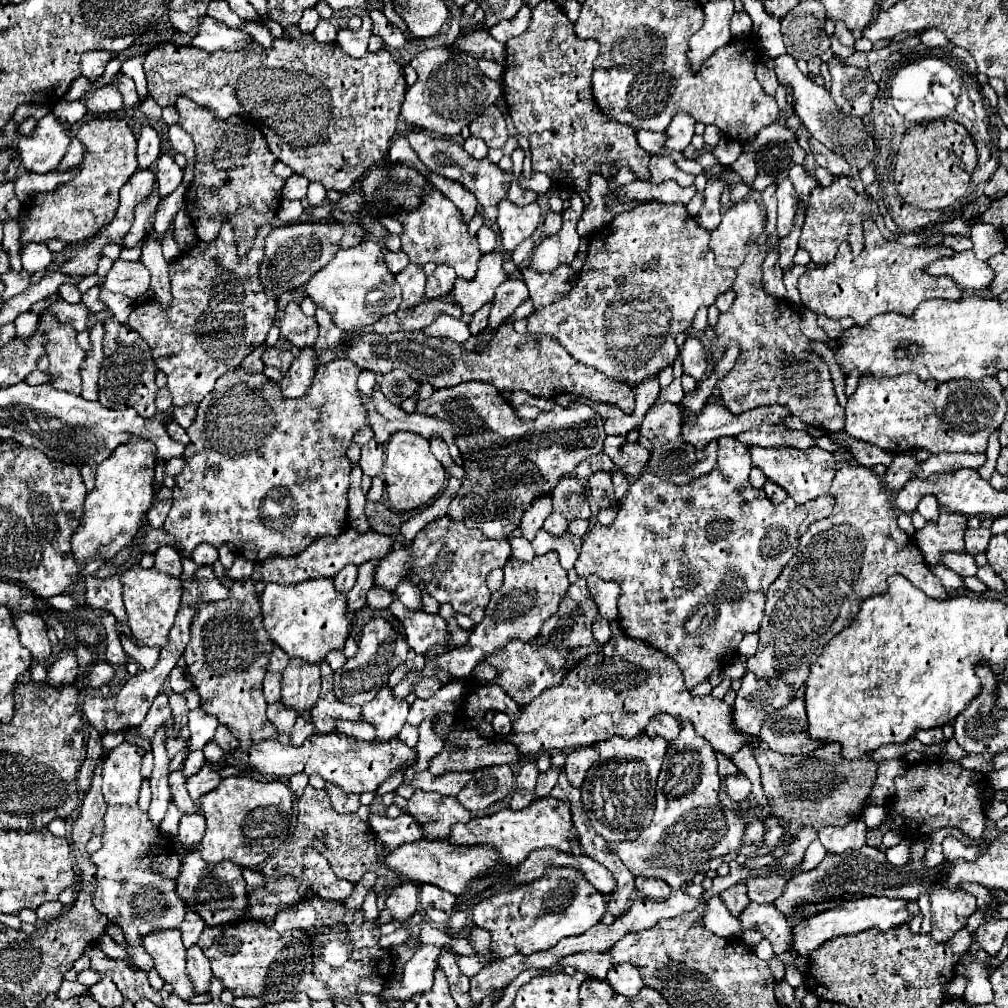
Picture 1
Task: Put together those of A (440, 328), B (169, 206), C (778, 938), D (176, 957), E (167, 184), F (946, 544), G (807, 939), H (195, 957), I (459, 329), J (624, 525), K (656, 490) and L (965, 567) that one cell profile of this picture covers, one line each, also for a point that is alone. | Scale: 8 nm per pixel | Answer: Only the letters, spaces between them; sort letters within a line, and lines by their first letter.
A I
B
C
D
E
F
G
H
J K
L

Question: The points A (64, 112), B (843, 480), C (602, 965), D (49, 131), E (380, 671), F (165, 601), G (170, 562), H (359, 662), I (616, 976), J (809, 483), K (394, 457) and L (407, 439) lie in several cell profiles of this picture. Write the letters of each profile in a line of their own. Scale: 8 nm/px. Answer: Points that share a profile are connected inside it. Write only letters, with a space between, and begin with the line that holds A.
A
B
C
D
E H
F
G
I
J
K L

